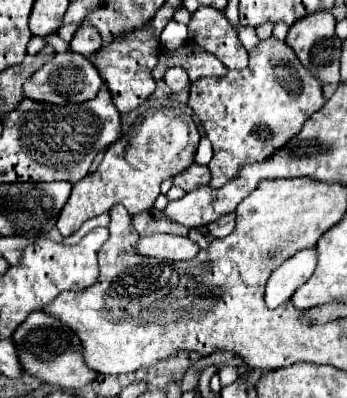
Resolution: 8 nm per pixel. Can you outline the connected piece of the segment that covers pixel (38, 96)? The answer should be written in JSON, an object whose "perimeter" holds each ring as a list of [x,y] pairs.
{"perimeter":[[[67,51],[67,53],[53,55],[53,59],[49,59],[37,73],[33,73],[23,83],[23,97],[41,101],[41,103],[53,103],[53,105],[83,103],[93,99],[101,89],[101,85],[103,85],[103,79],[99,77],[99,71],[95,69],[95,65],[83,55]]]}

